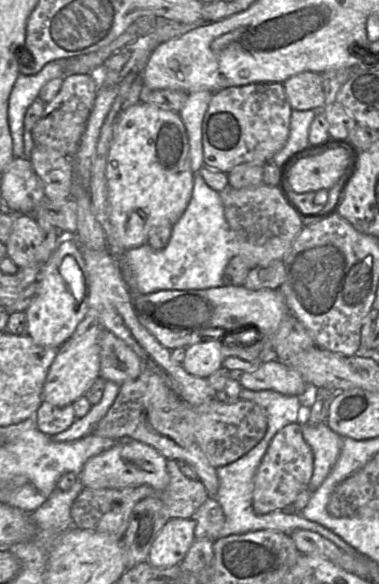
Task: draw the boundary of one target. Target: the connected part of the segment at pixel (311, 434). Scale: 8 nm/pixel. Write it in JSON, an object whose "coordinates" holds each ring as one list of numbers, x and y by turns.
{"coordinates":[[325,423,318,425,301,424,303,438,313,452,313,473,309,483,315,491,336,464,343,446,343,437]]}

